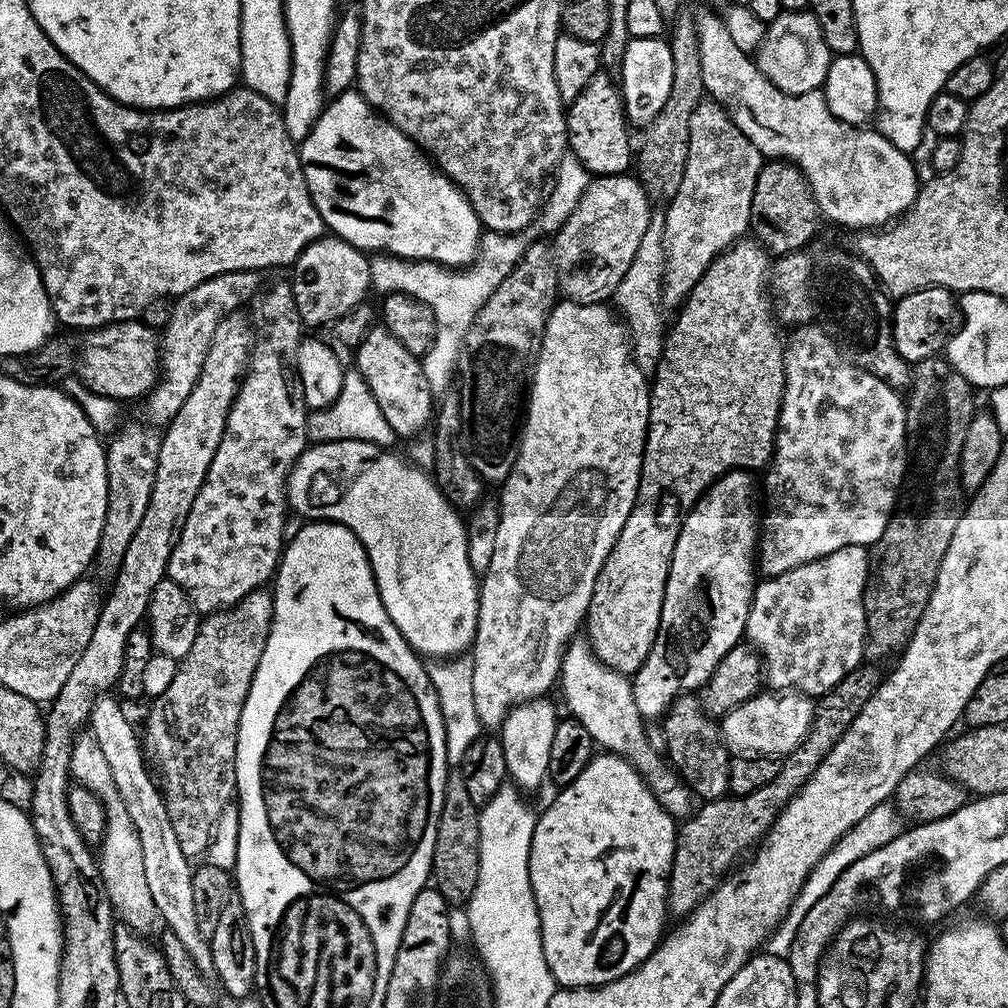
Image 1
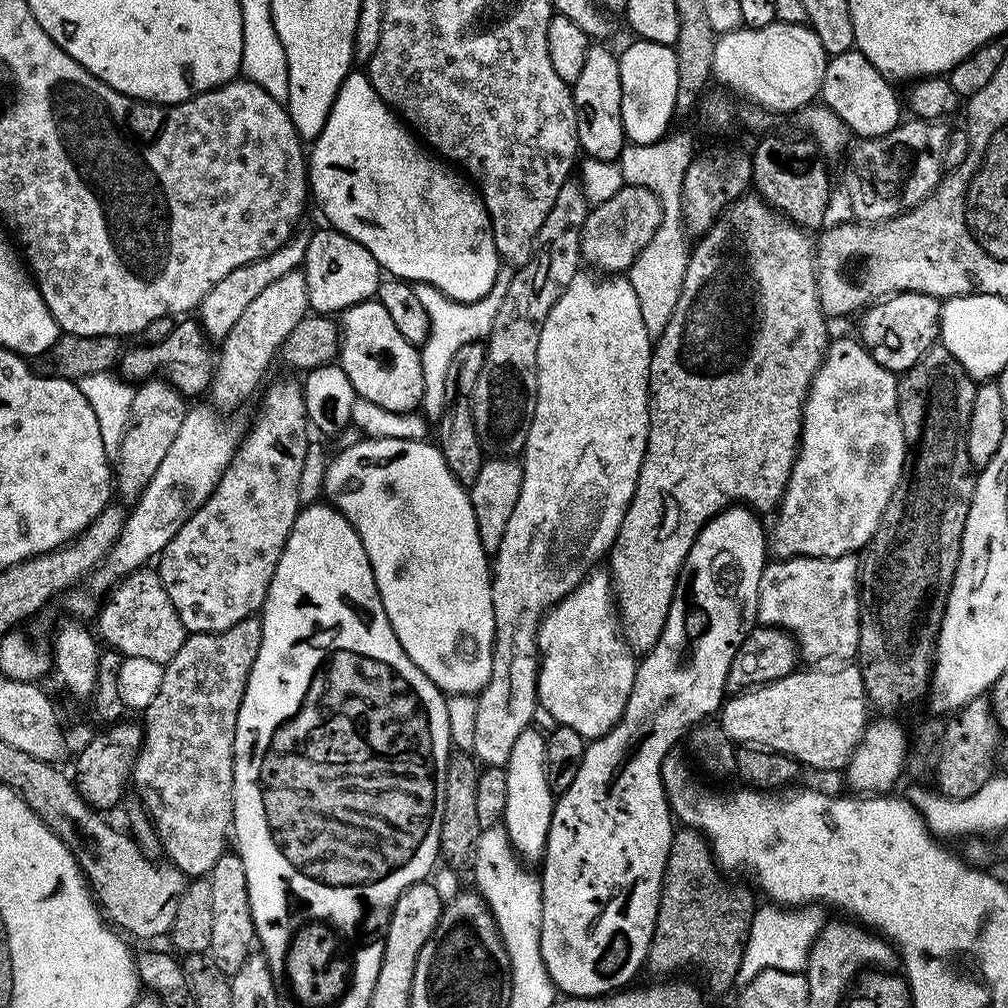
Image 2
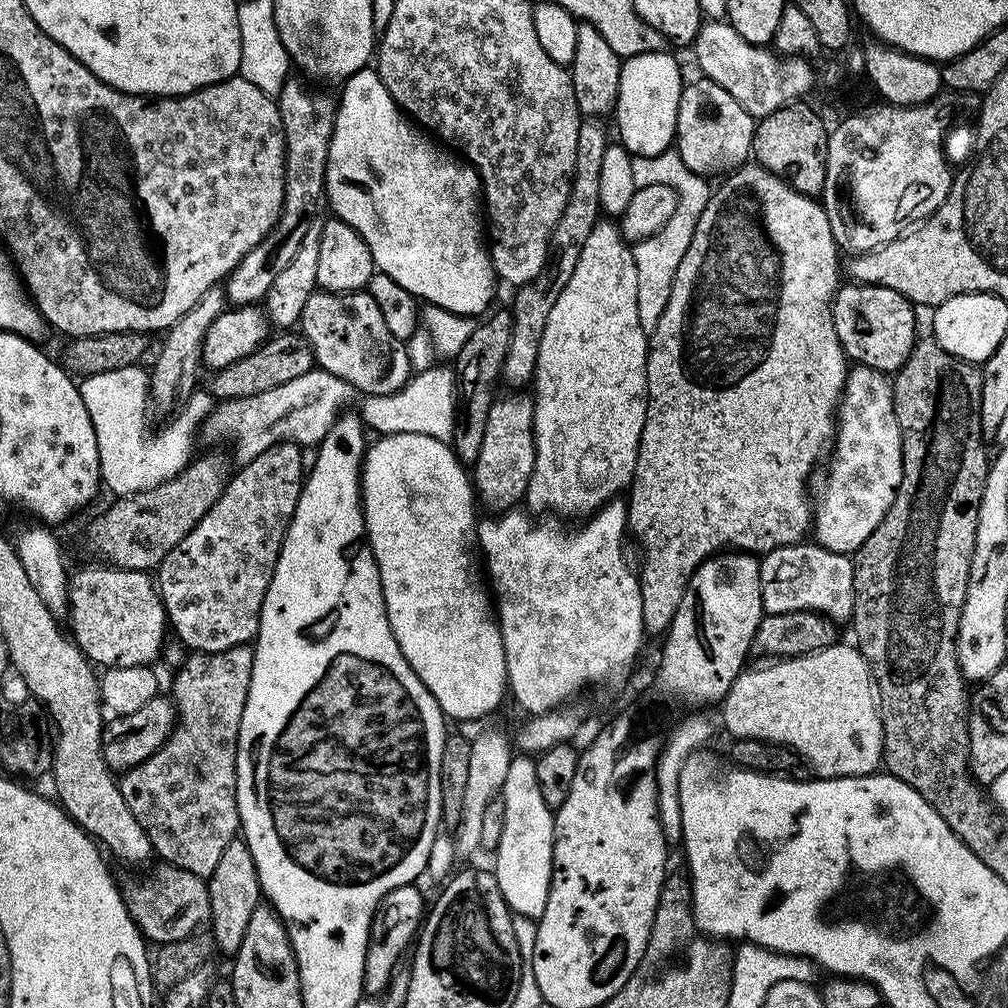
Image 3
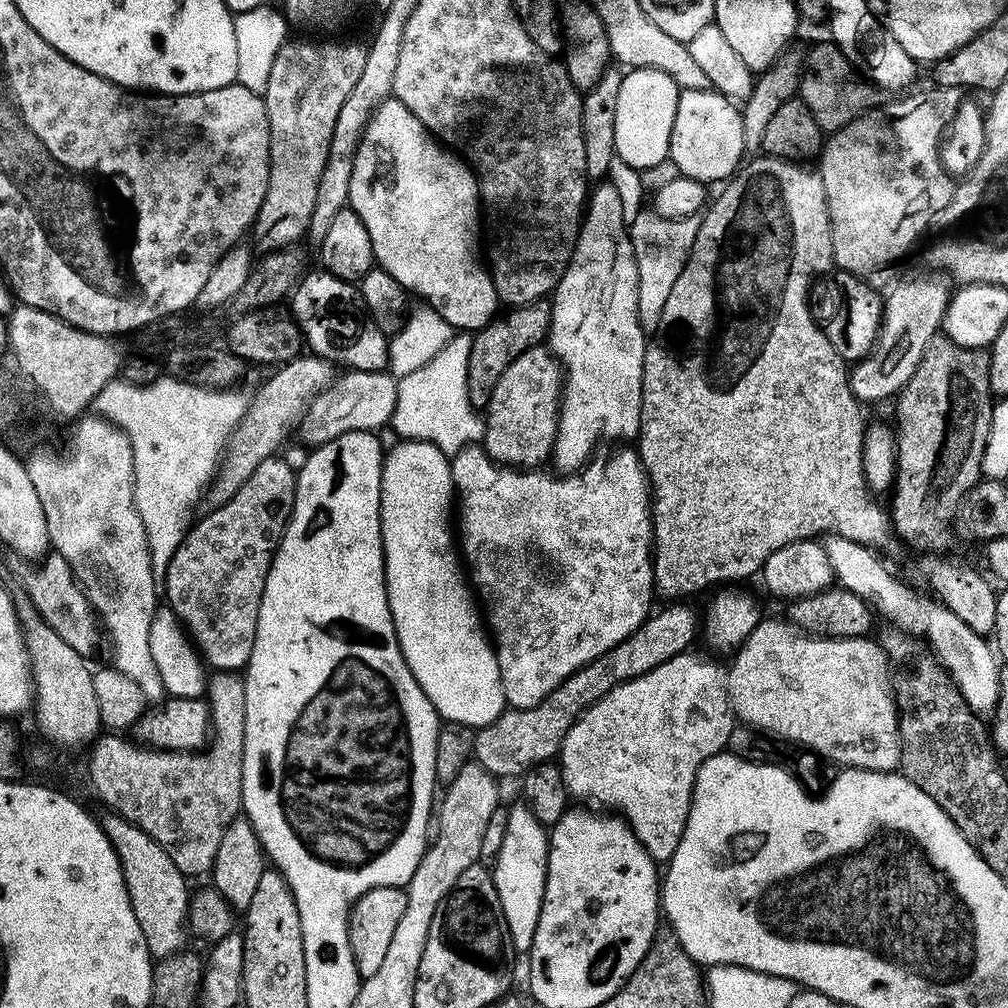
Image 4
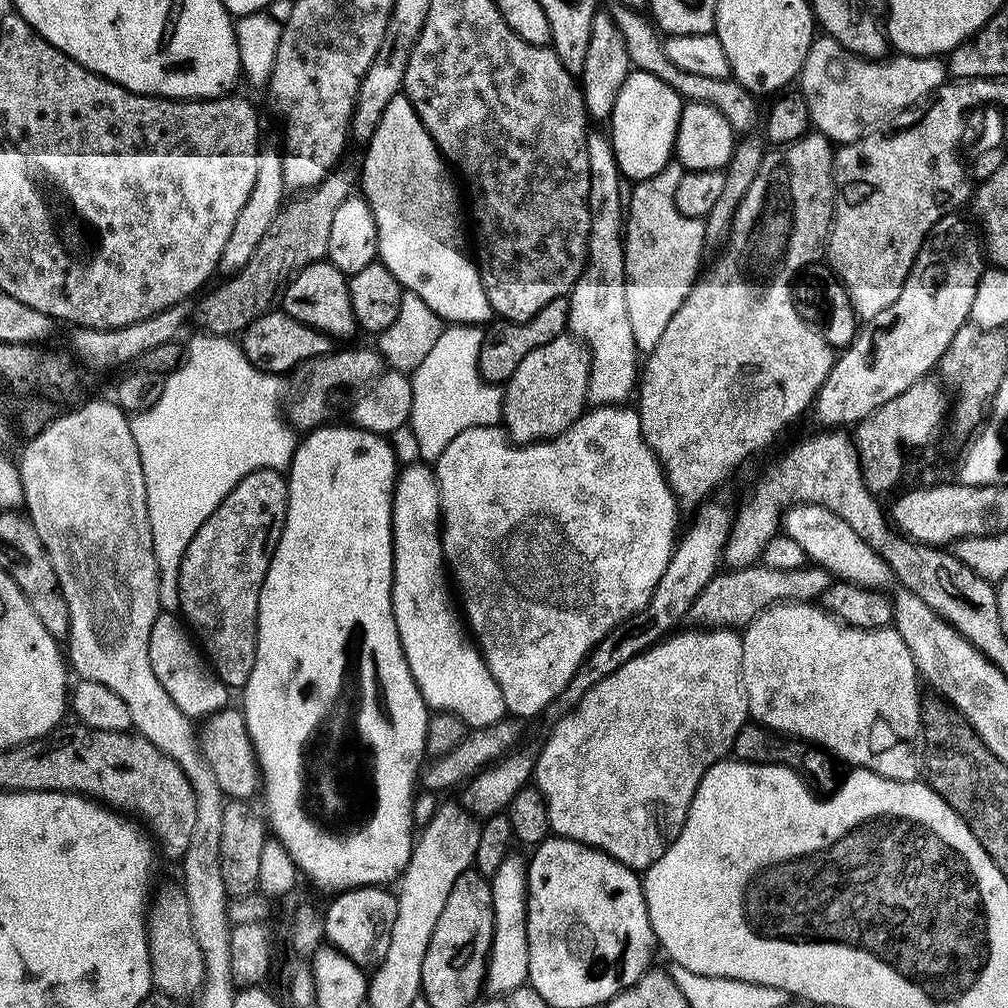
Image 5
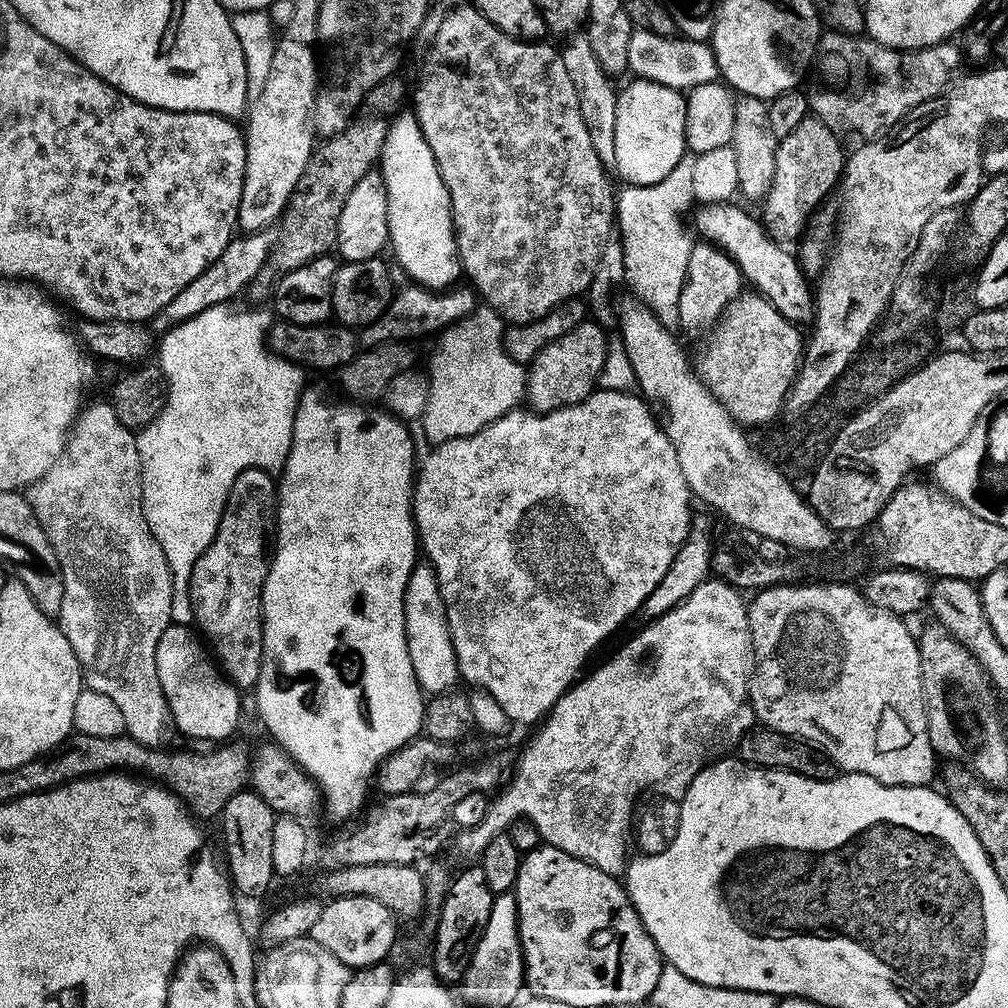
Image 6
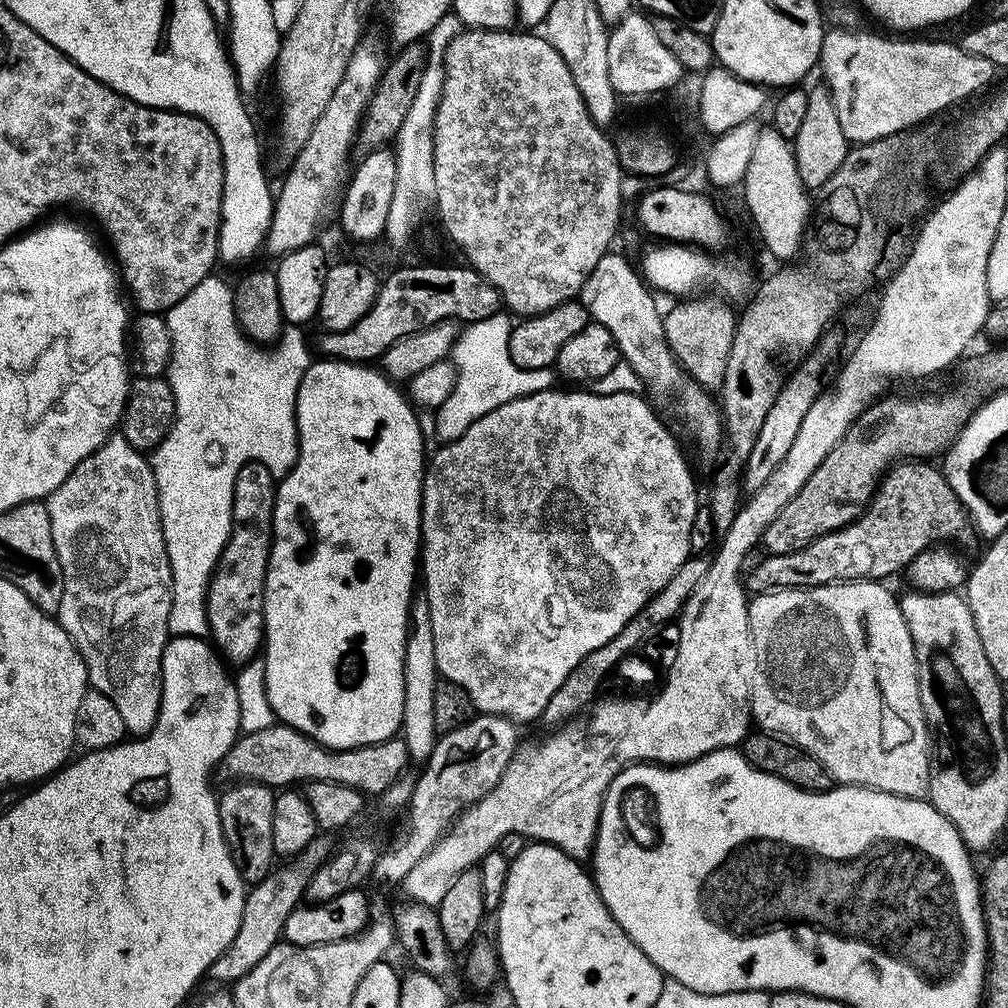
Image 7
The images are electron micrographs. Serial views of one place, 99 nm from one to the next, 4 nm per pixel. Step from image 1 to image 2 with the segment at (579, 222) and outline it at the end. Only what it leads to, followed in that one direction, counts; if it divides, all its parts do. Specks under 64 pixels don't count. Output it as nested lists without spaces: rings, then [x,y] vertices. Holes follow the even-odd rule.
[[[629,184],[618,190],[614,198],[595,205],[589,211],[586,222],[580,228],[580,254],[593,269],[604,274],[624,274],[631,268],[634,258],[654,238],[658,222],[662,218],[659,198],[649,188]]]

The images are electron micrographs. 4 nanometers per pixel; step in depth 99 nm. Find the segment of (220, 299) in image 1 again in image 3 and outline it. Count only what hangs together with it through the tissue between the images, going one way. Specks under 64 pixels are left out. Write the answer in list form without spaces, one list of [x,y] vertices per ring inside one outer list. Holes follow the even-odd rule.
[[[288,78],[284,81],[278,97],[280,117],[284,128],[284,210],[270,234],[250,254],[238,262],[238,266],[226,278],[226,300],[229,305],[259,305],[267,296],[274,278],[290,266],[310,222],[317,219],[316,199],[325,195],[324,175],[328,165],[328,151],[332,126],[338,103],[335,95],[327,96],[324,92],[315,92],[303,84],[303,79]]]

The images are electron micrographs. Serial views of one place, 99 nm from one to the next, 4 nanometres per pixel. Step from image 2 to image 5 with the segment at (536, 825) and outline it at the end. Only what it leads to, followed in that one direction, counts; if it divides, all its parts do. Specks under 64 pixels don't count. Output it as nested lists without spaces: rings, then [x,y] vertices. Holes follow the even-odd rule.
[[[509,854],[491,876],[490,883],[496,930],[492,952],[488,956],[488,973],[484,975],[484,988],[493,997],[498,997],[523,987],[528,978],[528,870],[525,861],[520,861],[516,854]]]

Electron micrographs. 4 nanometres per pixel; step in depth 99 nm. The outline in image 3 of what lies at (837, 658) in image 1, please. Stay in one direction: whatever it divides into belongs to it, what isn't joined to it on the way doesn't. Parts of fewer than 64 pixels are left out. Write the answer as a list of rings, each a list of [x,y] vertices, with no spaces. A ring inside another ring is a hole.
[[[815,542],[787,544],[763,553],[760,560],[760,593],[765,613],[820,612],[829,620],[848,622],[854,610],[852,556],[831,552]]]

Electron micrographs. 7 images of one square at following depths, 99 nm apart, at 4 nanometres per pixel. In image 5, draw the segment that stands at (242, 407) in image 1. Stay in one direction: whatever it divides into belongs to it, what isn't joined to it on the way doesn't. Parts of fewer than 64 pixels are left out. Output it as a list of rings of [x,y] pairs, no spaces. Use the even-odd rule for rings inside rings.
[[[259,468],[243,476],[238,486],[222,498],[218,510],[198,526],[198,534],[190,538],[190,546],[186,546],[186,554],[182,554],[182,566],[178,570],[179,615],[206,653],[216,677],[230,690],[243,690],[250,678],[250,670],[254,670],[260,613],[258,602],[272,555],[284,529],[287,509],[288,481],[285,473],[275,468]]]

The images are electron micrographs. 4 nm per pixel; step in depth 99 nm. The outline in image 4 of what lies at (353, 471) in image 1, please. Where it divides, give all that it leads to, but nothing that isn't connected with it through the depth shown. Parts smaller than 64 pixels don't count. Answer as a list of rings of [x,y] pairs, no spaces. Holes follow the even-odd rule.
[[[405,439],[386,452],[384,465],[382,466],[382,486],[380,487],[380,533],[384,543],[384,585],[388,591],[388,605],[390,606],[390,614],[394,622],[396,637],[400,643],[404,660],[408,663],[408,669],[412,671],[414,678],[422,686],[426,698],[430,698],[430,702],[436,708],[437,713],[445,721],[453,724],[464,724],[467,728],[477,730],[494,723],[505,712],[506,701],[504,699],[504,687],[500,681],[500,667],[496,661],[496,650],[493,641],[482,623],[482,612],[478,607],[477,597],[466,579],[465,569],[462,567],[461,561],[458,559],[457,549],[454,547],[454,528],[453,525],[452,528],[448,525],[448,515],[451,512],[453,515],[454,485],[452,482],[452,465],[449,457],[445,456],[442,450],[438,450],[438,446],[434,446],[430,442]]]

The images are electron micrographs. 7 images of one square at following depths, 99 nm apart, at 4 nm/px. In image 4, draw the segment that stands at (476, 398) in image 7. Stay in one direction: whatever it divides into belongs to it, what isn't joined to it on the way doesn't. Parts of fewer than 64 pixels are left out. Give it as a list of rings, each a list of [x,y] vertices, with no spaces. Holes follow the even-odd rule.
[[[456,334],[446,342],[442,350],[430,359],[430,362],[415,370],[412,374],[399,377],[396,382],[396,405],[390,425],[401,439],[420,440],[438,446],[445,456],[457,456],[463,448],[475,445],[484,438],[484,417],[471,404],[467,393],[467,363],[470,359],[472,336]]]

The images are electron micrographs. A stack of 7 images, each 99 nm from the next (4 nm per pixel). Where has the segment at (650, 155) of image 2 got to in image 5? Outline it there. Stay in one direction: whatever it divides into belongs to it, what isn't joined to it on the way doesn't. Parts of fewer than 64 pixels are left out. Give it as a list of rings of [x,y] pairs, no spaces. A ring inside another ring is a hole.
[[[669,162],[645,180],[631,185],[626,200],[626,223],[624,226],[624,281],[626,282],[626,314],[630,314],[630,330],[634,330],[634,342],[641,353],[647,354],[658,346],[658,338],[670,326],[670,318],[678,314],[678,306],[686,302],[690,290],[701,275],[700,259],[704,256],[705,221],[701,218],[683,216],[676,205],[678,182],[682,182],[686,169],[679,162]]]

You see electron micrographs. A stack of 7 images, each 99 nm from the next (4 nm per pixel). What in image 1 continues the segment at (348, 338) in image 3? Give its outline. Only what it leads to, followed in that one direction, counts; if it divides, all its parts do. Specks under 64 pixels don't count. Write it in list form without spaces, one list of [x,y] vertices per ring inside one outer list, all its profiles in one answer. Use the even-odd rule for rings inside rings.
[[[380,326],[372,328],[368,336],[361,342],[360,347],[356,349],[354,362],[365,380],[368,391],[378,402],[383,418],[390,424],[393,437],[408,436],[407,438],[416,438],[433,423],[434,397],[430,390],[430,384],[426,380],[426,374],[423,373],[421,357],[410,354],[410,350],[391,332]]]

